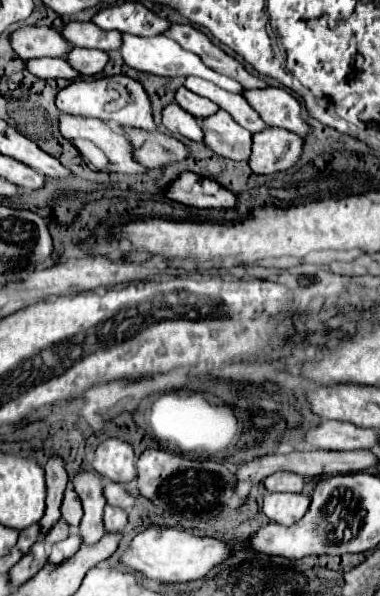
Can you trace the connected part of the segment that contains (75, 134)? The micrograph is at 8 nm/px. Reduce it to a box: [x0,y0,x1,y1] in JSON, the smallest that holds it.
[60,114,148,174]

